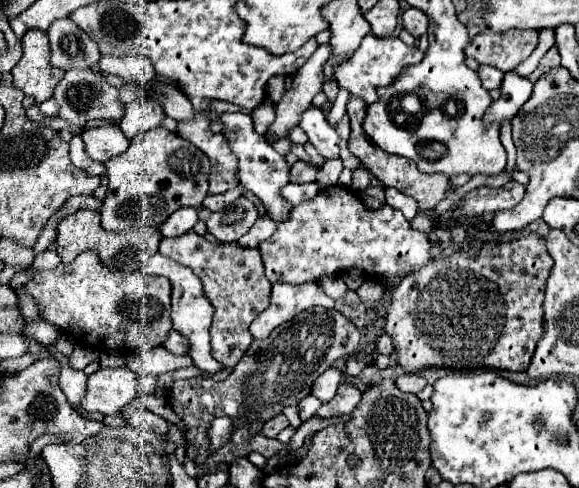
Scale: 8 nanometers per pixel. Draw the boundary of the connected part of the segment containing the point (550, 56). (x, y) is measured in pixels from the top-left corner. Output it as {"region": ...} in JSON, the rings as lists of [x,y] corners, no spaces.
{"region":[[[552,46],[546,54],[544,54],[544,58],[540,60],[540,64],[538,64],[538,68],[528,76],[532,82],[536,82],[544,72],[548,72],[548,70],[552,70],[554,66],[560,66],[560,54],[556,52],[556,46]]]}

